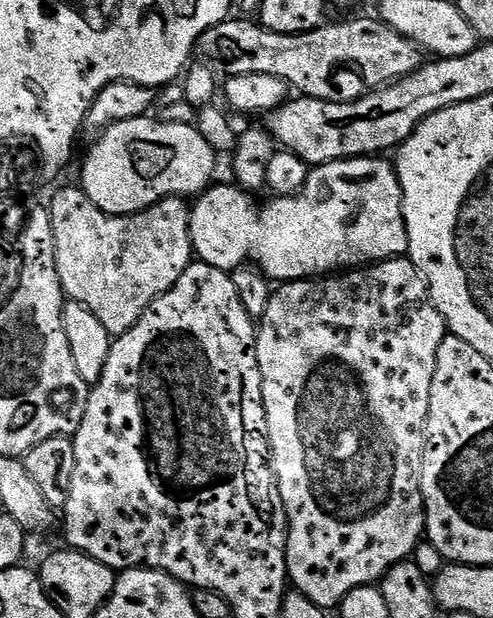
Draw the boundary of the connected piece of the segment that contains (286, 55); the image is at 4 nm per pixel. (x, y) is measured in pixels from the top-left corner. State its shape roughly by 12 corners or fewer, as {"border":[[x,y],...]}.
{"border":[[232,16],[198,50],[228,76],[278,76],[353,102],[422,51],[379,17],[301,34]]}

